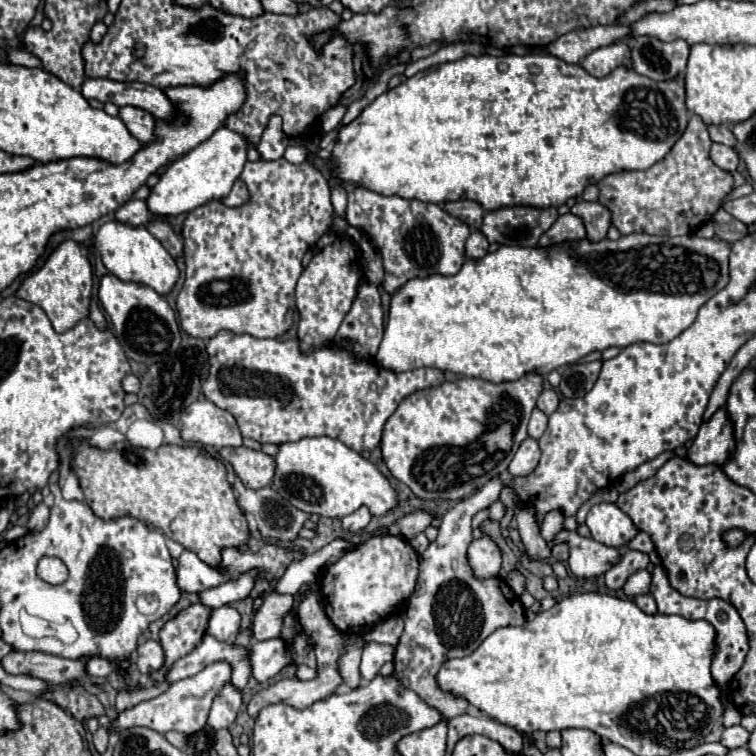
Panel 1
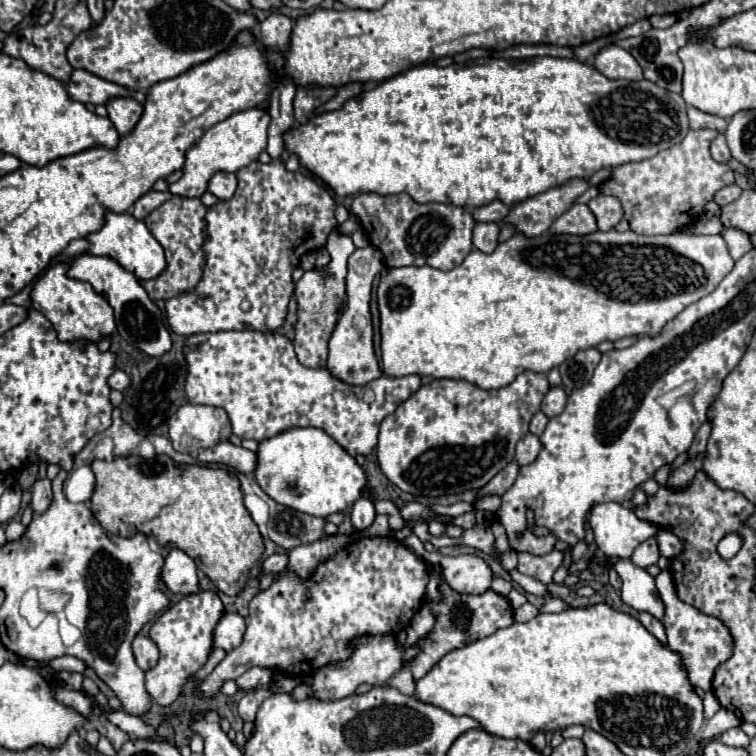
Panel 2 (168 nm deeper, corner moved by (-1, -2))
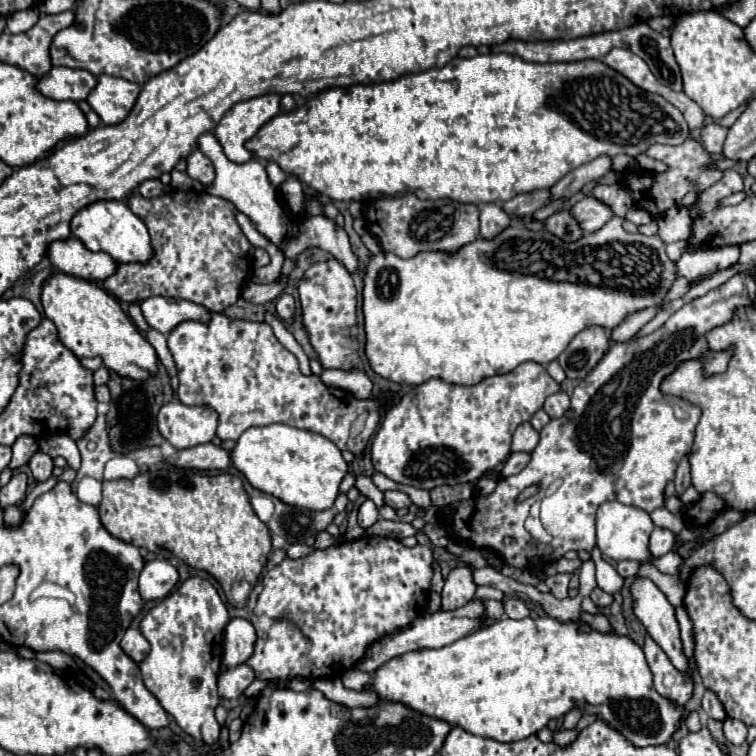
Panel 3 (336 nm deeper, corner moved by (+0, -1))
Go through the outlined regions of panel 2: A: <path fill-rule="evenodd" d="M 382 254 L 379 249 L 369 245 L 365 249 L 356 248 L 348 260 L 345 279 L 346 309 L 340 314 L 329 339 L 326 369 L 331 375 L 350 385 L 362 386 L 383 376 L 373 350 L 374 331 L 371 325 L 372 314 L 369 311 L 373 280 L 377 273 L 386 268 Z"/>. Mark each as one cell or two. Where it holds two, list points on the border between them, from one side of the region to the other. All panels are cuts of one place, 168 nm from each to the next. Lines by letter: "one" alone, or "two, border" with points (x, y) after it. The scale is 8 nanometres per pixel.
A: one

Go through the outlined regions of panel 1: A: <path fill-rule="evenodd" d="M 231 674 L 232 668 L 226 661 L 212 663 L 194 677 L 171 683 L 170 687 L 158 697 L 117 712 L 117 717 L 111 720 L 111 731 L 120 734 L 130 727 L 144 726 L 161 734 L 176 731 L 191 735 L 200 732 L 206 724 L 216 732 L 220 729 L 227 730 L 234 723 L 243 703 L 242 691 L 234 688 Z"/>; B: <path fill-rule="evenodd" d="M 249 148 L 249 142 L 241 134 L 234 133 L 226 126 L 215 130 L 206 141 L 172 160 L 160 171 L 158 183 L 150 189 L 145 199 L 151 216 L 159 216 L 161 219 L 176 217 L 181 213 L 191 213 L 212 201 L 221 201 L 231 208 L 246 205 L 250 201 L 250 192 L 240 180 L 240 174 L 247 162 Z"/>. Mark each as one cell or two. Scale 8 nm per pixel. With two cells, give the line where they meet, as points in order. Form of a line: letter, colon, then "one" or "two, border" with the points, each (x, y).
A: two, border (230, 680), (221, 687), (212, 699), (206, 720), (207, 723)
B: two, border (239, 178), (233, 183), (222, 201)

